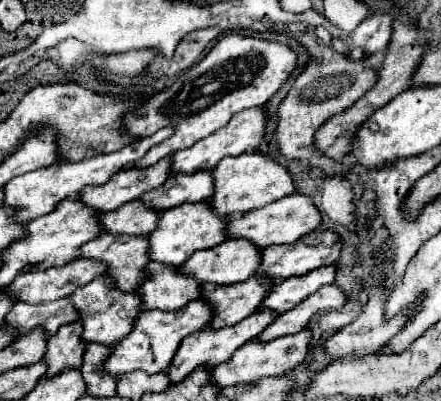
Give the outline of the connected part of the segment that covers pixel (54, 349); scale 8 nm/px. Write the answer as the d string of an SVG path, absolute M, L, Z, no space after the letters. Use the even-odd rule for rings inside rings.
M75 321L75 323L63 325L53 337L49 337L47 353L45 353L49 371L45 377L53 377L59 371L63 371L65 367L75 367L75 369L81 367L83 353L87 347L87 343L81 337L81 333L83 333L81 327L83 327L81 321Z

